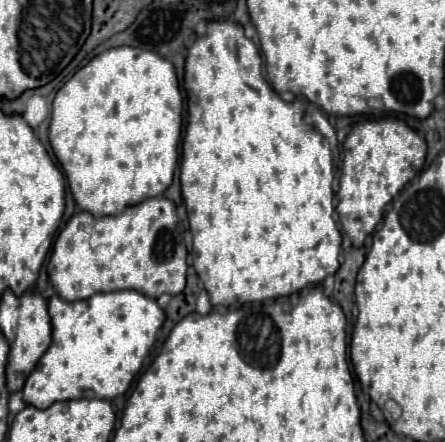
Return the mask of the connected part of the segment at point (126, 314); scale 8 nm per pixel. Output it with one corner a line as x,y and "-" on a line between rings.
138,291
96,293
84,301
64,301
54,295
48,301
52,319
52,345
24,383
24,401
38,409
54,401
114,399
130,389
144,359
156,343
156,333
166,315
156,299

